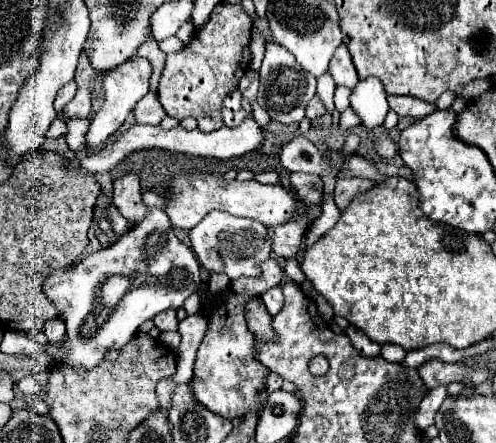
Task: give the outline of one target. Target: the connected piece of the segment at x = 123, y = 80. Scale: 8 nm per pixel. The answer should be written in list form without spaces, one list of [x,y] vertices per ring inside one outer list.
[[[132,56],[130,60],[126,60],[126,64],[114,68],[108,76],[104,76],[104,88],[106,88],[106,100],[104,106],[96,112],[96,116],[90,122],[90,128],[86,132],[86,146],[88,148],[98,148],[102,146],[102,142],[106,142],[120,126],[122,122],[128,118],[128,114],[132,112],[134,104],[148,92],[148,80],[152,74],[151,63],[143,57]]]

